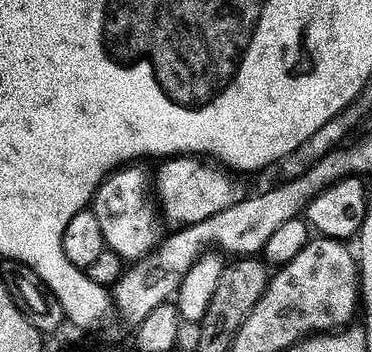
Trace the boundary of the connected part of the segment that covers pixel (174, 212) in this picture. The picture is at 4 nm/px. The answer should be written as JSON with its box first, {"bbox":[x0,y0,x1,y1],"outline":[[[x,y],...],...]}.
{"bbox":[155,156,247,228],"outline":[[[175,156],[166,159],[162,166],[155,174],[155,192],[159,194],[157,197],[162,217],[164,216],[172,222],[172,227],[182,228],[186,226],[197,225],[203,223],[207,219],[233,207],[235,204],[244,200],[247,192],[241,188],[240,184],[233,183],[232,175],[224,169],[211,167],[214,165],[201,164],[200,159],[193,156]]]}

